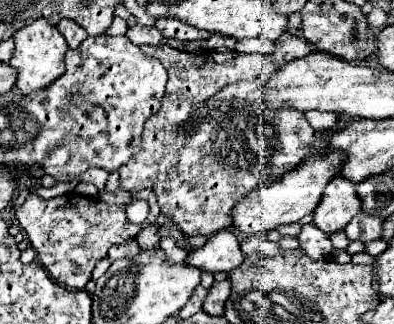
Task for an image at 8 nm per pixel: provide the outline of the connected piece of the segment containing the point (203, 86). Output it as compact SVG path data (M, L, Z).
M284 33L278 37L278 49L272 55L238 53L238 51L220 53L212 49L190 53L190 51L172 49L168 45L160 45L160 47L142 45L140 49L164 65L168 73L168 87L166 87L160 111L154 113L144 125L142 151L118 169L120 187L132 193L138 189L150 187L156 193L160 211L170 215L184 235L210 237L218 231L230 229L234 225L232 211L248 195L248 191L252 191L266 179L282 177L286 171L290 171L290 167L296 167L300 161L304 161L312 153L316 131L306 121L306 115L298 109L292 109L292 107L272 109L266 103L250 103L244 99L224 99L220 107L210 109L210 113L204 119L200 119L194 127L186 127L186 123L190 123L190 115L196 115L202 107L206 107L206 103L218 91L222 91L222 87L238 83L238 81L246 81L246 79L270 79L286 63L310 55L312 45L306 39L302 39L302 35L294 37Z

